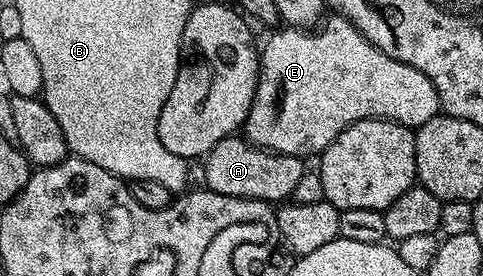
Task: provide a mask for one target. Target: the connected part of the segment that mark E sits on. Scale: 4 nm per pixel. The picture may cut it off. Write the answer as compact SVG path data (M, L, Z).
M331 17L312 31L305 27L278 28L270 32L273 34L269 42L260 50L261 73L257 76L257 90L243 133L253 144L268 149L270 153L286 153L305 159L308 153L324 153L326 147L356 121L384 119L398 121L400 125L420 127L438 116L441 100L431 79L423 71L372 45L345 17Z

